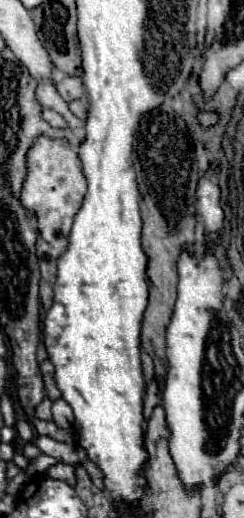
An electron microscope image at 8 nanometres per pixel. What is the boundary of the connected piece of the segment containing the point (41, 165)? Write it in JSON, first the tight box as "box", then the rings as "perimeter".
{"box":[19,136,87,310],"perimeter":[[[39,136],[35,144],[29,148],[25,162],[27,162],[27,172],[25,172],[25,180],[21,186],[19,202],[27,212],[37,216],[37,232],[39,232],[37,258],[41,266],[39,292],[41,292],[43,308],[49,310],[53,302],[53,284],[57,278],[57,260],[67,250],[67,244],[69,244],[67,238],[71,232],[71,224],[73,224],[77,210],[81,208],[83,196],[87,192],[87,182],[81,170],[79,156],[65,138]]]}

